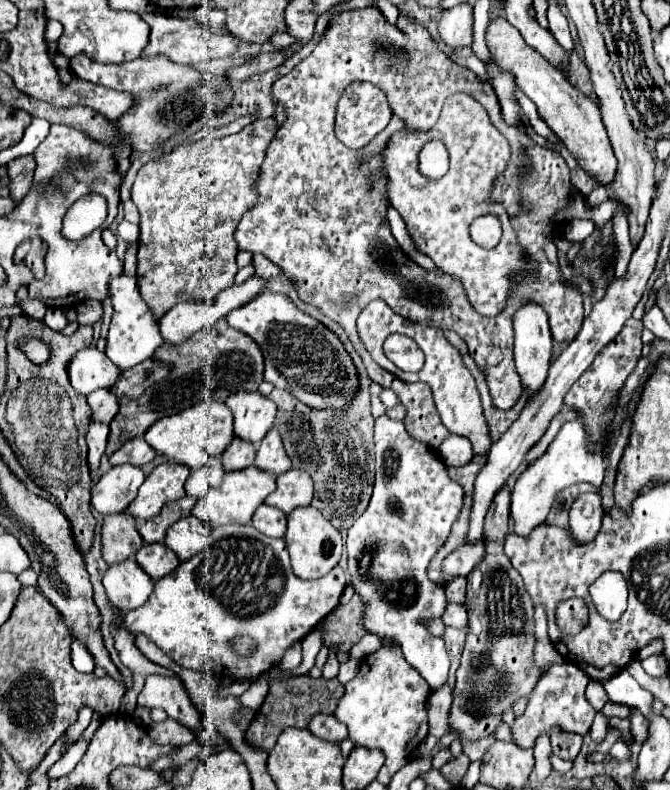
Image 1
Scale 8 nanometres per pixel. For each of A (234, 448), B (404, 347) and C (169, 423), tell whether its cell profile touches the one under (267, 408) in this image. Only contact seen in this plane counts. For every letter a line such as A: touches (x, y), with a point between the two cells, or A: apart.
A: touches (244, 440)
B: apart
C: touches (232, 417)

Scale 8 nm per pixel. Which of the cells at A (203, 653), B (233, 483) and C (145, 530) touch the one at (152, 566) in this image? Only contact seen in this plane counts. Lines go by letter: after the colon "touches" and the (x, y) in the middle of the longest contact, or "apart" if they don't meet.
A: touches (169, 573)
B: apart
C: touches (154, 542)

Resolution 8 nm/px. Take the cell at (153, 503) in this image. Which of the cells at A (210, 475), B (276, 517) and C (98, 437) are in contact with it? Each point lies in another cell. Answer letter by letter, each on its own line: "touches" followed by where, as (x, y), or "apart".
A: touches (185, 481)
B: apart
C: apart

